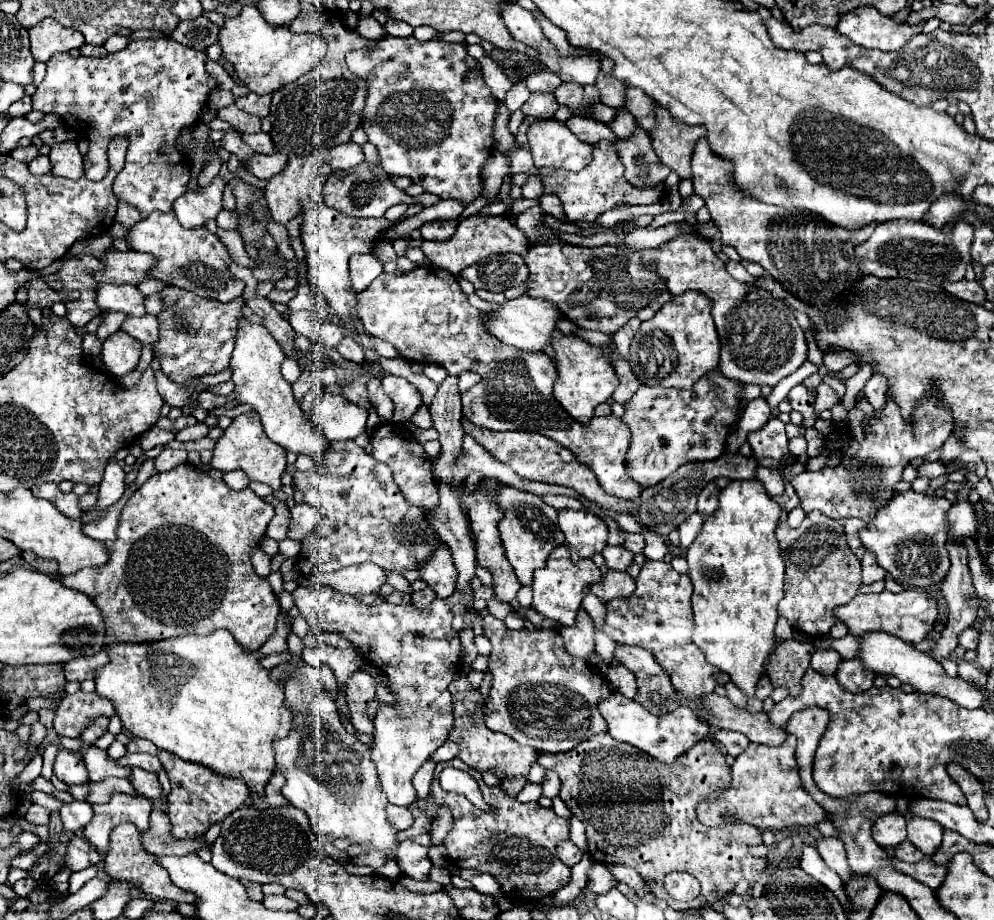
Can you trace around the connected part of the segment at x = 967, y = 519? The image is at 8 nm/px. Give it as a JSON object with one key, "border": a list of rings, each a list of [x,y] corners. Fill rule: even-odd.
{"border":[[[970,486],[960,490],[958,504],[954,504],[948,512],[950,536],[958,536],[958,534],[974,536],[976,532],[976,514],[974,514],[974,506],[968,504],[968,492],[970,492]]]}

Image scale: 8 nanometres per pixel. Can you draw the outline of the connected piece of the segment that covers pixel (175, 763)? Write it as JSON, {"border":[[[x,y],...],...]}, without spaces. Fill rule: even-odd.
{"border":[[[164,750],[158,752],[158,758],[160,758],[164,770],[168,772],[168,778],[172,784],[172,792],[168,794],[168,818],[172,822],[172,836],[176,836],[178,840],[198,838],[198,836],[206,834],[206,830],[212,824],[222,822],[250,794],[244,780],[240,780],[236,776],[222,776],[222,774],[214,772],[212,768],[206,768],[206,766],[200,766],[194,762],[186,762]]]}

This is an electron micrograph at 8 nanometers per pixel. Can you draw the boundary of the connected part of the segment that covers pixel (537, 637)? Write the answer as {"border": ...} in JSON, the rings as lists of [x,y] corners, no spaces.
{"border":[[[488,614],[482,620],[482,628],[484,636],[492,642],[492,652],[488,656],[490,662],[488,672],[492,674],[492,688],[484,702],[484,722],[492,732],[502,732],[512,740],[516,740],[518,744],[528,744],[538,752],[548,752],[548,754],[568,752],[580,742],[588,740],[590,736],[606,732],[604,718],[600,716],[596,704],[612,694],[610,686],[602,676],[598,684],[598,674],[586,660],[574,658],[566,652],[564,640],[558,630],[526,628],[516,632],[508,630],[506,624],[492,614]]]}

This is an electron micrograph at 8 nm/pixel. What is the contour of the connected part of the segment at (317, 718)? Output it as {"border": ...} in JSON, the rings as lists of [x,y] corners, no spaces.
{"border":[[[284,662],[270,670],[270,678],[276,682],[284,682],[286,708],[292,710],[294,722],[292,730],[286,738],[274,742],[276,748],[276,768],[284,774],[286,784],[282,788],[282,796],[296,808],[308,814],[312,830],[320,836],[328,838],[350,838],[356,844],[368,844],[372,850],[382,852],[384,856],[390,852],[396,856],[396,830],[386,822],[386,796],[380,786],[380,778],[376,772],[376,764],[370,758],[370,746],[362,744],[354,734],[348,734],[342,726],[340,714],[336,710],[336,702],[330,692],[318,692],[316,686],[320,682],[320,672],[316,666],[306,662],[292,664]]]}

